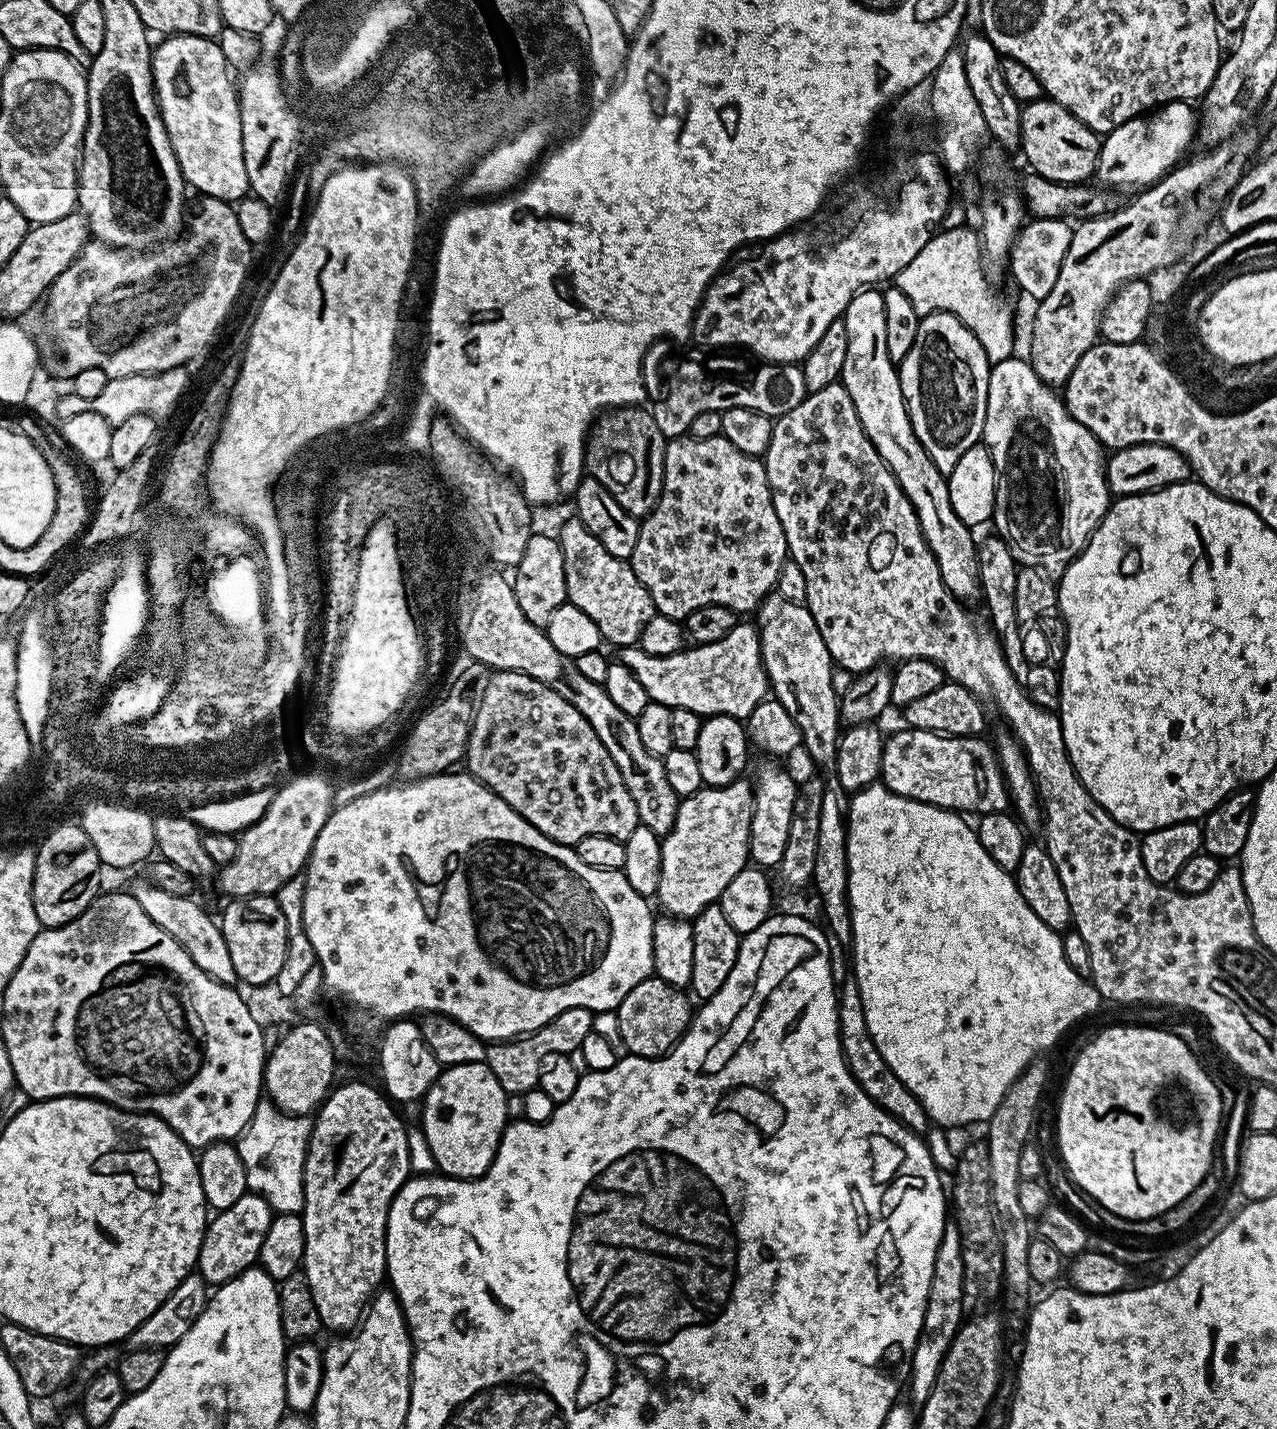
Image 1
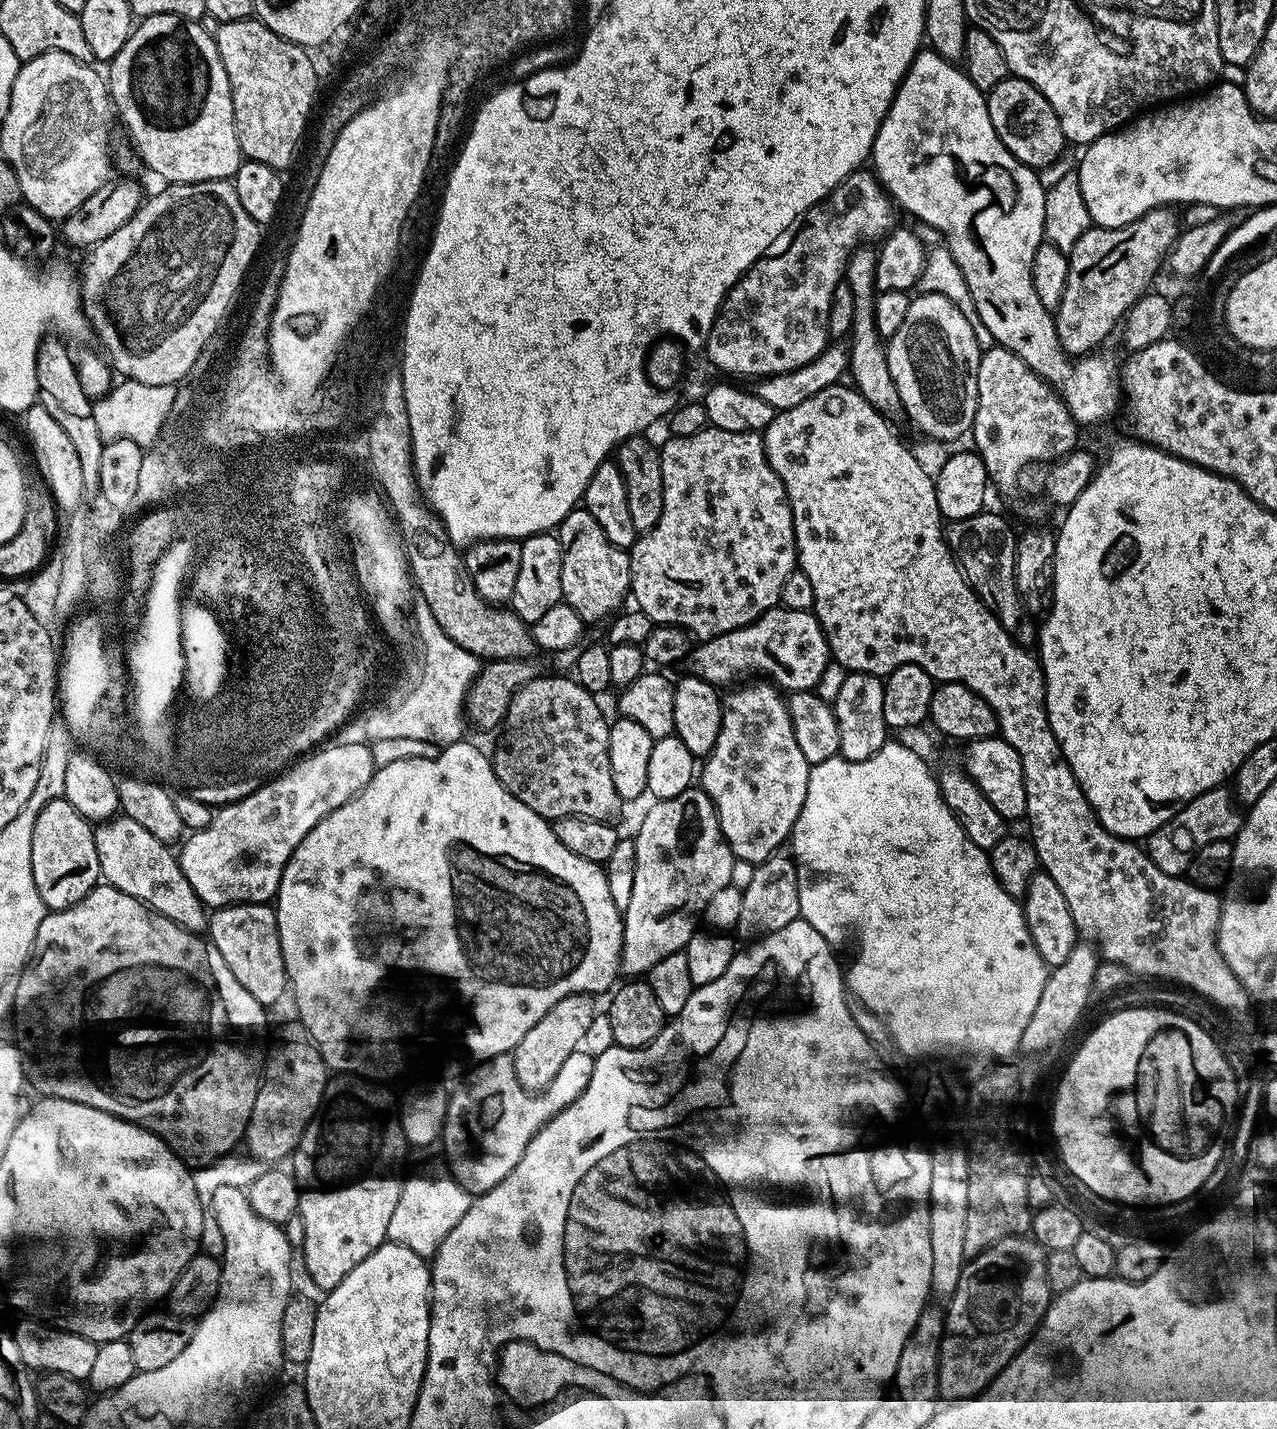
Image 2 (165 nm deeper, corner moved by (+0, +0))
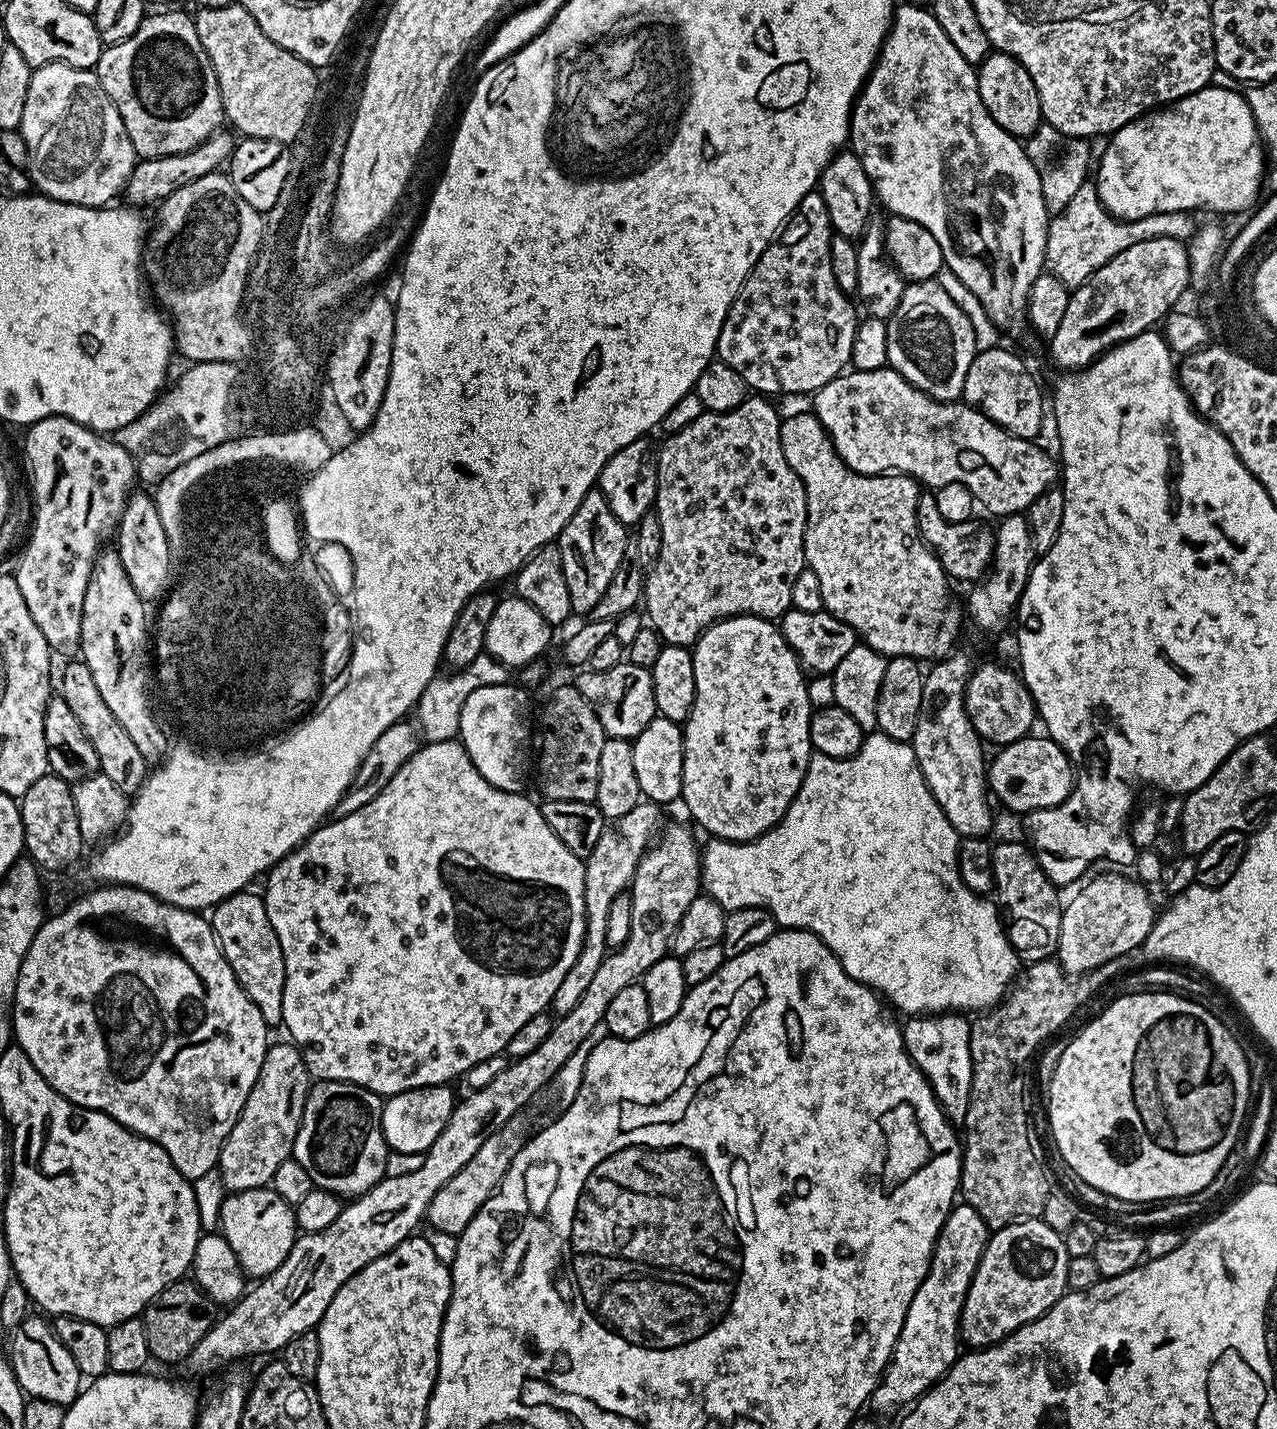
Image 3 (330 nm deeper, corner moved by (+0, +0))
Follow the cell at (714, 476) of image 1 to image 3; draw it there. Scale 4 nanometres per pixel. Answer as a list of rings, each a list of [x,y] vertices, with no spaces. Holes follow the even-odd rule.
[[[752,394],[729,412],[706,410],[698,418],[694,418],[694,422],[690,422],[690,426],[671,433],[667,437],[668,441],[659,445],[654,513],[661,523],[662,546],[656,560],[647,569],[644,577],[642,608],[646,613],[647,623],[656,629],[664,644],[691,646],[717,620],[725,620],[731,616],[760,616],[764,620],[776,622],[792,607],[794,578],[798,578],[800,571],[806,567],[804,531],[808,517],[808,503],[806,502],[806,490],[802,486],[798,474],[794,474],[794,470],[790,470],[790,466],[786,462],[786,454],[782,454],[782,442],[780,441],[782,416],[781,413],[776,413],[776,408],[771,403],[775,404],[763,395]]]

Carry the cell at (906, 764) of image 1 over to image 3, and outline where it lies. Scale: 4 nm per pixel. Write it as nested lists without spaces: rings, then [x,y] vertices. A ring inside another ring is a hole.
[[[1029,734],[1021,738],[1018,742],[1010,742],[999,749],[996,757],[991,757],[990,763],[986,768],[988,786],[993,797],[996,796],[1012,812],[1037,812],[1043,808],[1056,808],[1060,805],[1074,787],[1074,769],[1071,760],[1054,743],[1051,736],[1047,734]]]

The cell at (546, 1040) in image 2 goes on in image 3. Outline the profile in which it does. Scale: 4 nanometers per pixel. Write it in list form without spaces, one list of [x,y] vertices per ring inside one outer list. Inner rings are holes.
[[[651,802],[636,804],[634,810],[630,810],[630,814],[622,814],[622,818],[611,821],[605,827],[602,838],[598,838],[594,850],[586,858],[584,865],[584,901],[586,902],[584,945],[578,958],[574,958],[574,966],[566,970],[566,978],[562,978],[558,990],[554,990],[550,1008],[557,1017],[570,1014],[570,1010],[574,1010],[574,1005],[581,1000],[583,992],[590,986],[595,972],[598,971],[598,966],[602,966],[606,955],[606,918],[610,918],[610,902],[614,902],[614,898],[618,898],[618,894],[625,892],[631,885],[638,862],[648,851],[661,827],[660,812],[662,808],[659,804]]]

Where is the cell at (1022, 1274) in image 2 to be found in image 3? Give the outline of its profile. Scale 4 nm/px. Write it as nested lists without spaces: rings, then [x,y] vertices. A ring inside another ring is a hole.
[[[1039,1218],[1017,1220],[1015,1224],[1005,1224],[1004,1227],[995,1229],[988,1237],[988,1244],[984,1247],[984,1253],[970,1282],[970,1290],[964,1299],[960,1315],[959,1339],[963,1343],[965,1340],[968,1343],[967,1347],[972,1350],[989,1348],[991,1344],[1006,1339],[1023,1324],[1038,1319],[1043,1312],[1050,1310],[1050,1306],[1059,1302],[1067,1289],[1068,1258],[1063,1235],[1050,1230],[1050,1226],[1046,1226],[1046,1222]]]

